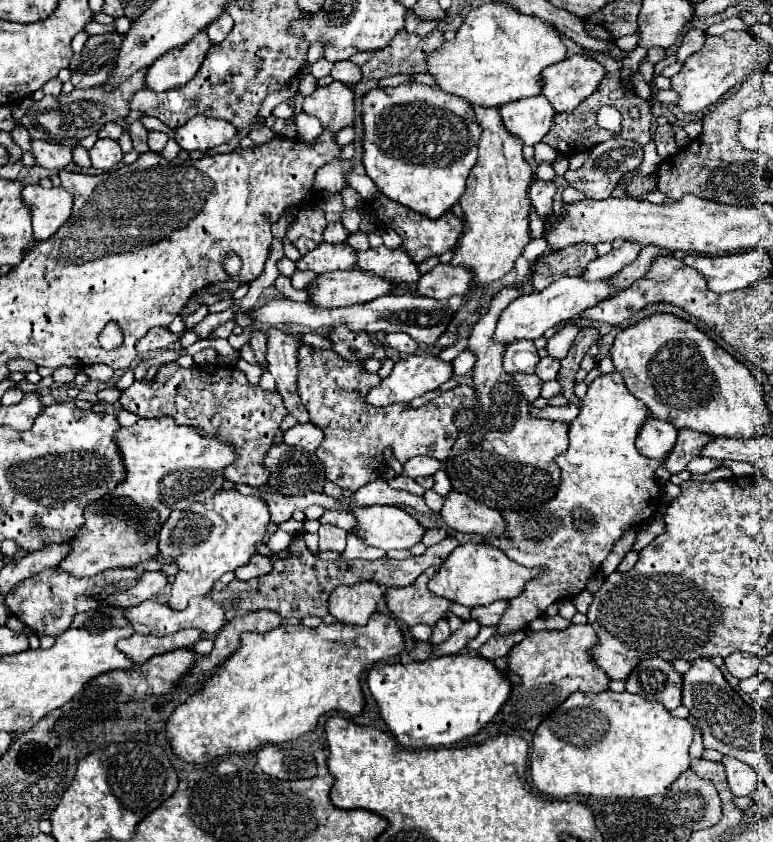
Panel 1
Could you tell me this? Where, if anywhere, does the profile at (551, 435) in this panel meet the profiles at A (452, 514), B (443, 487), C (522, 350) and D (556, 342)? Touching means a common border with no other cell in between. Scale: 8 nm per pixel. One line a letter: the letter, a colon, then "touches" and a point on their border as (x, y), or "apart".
A: touches (475, 499)
B: touches (448, 477)
C: touches (502, 363)
D: apart

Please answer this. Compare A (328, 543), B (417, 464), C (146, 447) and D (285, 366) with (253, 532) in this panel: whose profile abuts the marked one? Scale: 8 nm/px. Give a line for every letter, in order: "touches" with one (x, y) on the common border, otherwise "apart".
A: apart
B: apart
C: touches (190, 505)
D: apart

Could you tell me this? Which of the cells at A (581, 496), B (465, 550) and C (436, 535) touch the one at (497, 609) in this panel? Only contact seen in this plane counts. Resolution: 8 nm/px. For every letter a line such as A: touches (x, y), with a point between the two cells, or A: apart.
A: touches (503, 613)
B: touches (491, 602)
C: apart

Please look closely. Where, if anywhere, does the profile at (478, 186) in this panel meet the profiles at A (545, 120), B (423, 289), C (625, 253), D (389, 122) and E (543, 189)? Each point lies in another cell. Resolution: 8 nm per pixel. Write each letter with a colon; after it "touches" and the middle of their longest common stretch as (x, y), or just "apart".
A: touches (507, 129)
B: touches (465, 269)
C: apart
D: touches (478, 152)
E: touches (528, 191)

